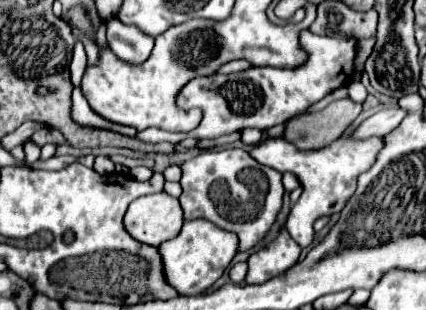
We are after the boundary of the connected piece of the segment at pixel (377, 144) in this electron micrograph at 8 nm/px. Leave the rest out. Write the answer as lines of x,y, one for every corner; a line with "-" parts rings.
279,136
279,138
261,140
249,150
249,154
263,166
269,166
277,172
291,172
299,178
303,194
291,208
291,214
287,218
287,230
291,238
301,248
305,248
313,240
313,222
319,216
331,216
343,210
343,204
347,204
347,198
351,198
351,194
355,192
357,176
367,172
375,164
375,158
381,148
383,148
383,138
355,140
353,136
341,136
323,150
297,150
293,142
287,142
283,136

